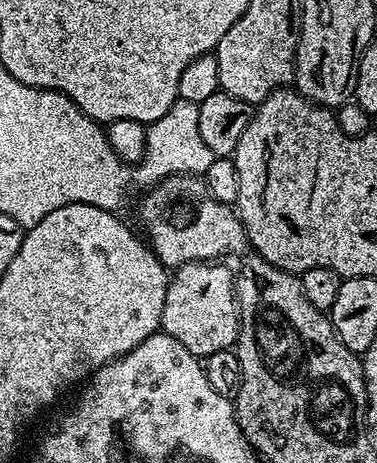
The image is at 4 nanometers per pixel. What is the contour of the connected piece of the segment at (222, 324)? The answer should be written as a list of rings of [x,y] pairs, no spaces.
[[[224,262],[183,264],[175,269],[168,281],[160,327],[170,338],[178,338],[190,354],[201,358],[232,348],[240,333],[233,269],[228,269]]]

